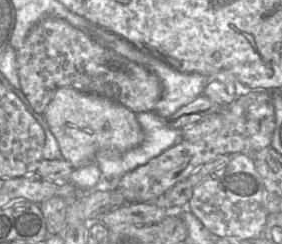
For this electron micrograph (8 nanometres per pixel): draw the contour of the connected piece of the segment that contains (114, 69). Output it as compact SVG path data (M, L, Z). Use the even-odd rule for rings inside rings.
M45 17L30 29L23 46L16 50L16 61L20 90L38 114L44 113L55 91L61 87L71 87L84 93L104 96L127 107L135 114L154 112L162 94L161 81L156 74L99 44L84 31L57 17Z

